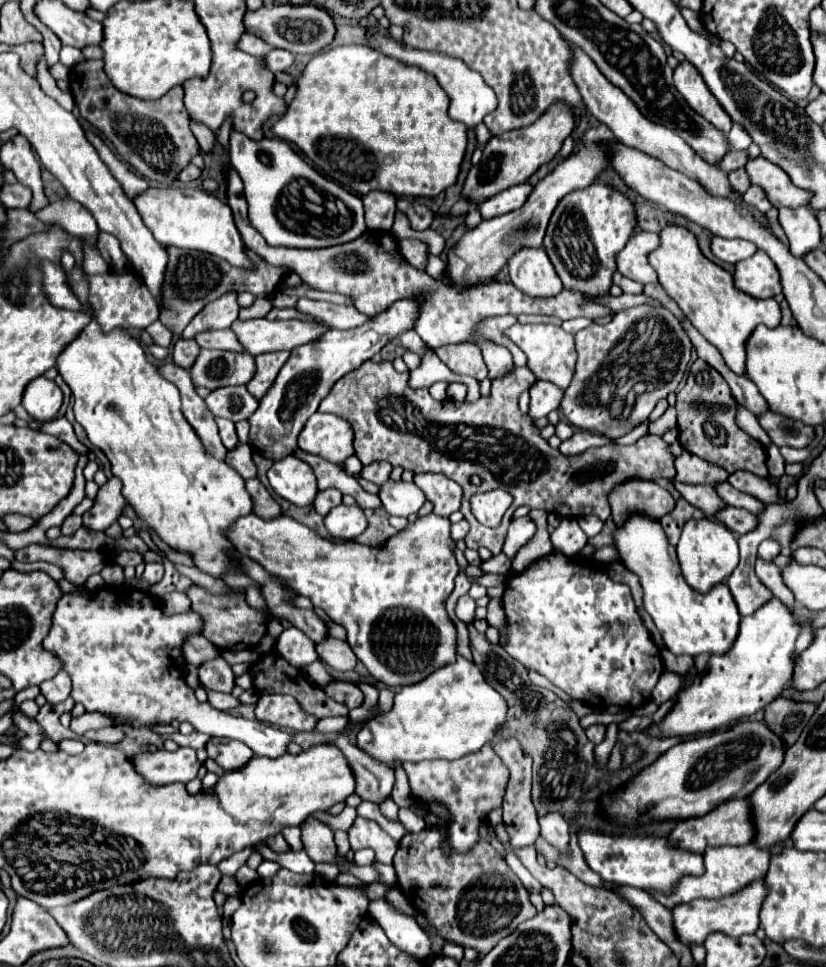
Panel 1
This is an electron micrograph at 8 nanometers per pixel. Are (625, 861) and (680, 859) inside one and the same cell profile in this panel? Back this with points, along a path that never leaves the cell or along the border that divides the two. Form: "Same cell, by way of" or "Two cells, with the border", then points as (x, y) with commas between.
Same cell, by way of (644, 864), (668, 854)

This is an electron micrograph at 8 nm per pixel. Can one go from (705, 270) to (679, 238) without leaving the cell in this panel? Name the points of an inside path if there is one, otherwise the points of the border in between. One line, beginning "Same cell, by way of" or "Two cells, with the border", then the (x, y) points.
Same cell, by way of (685, 257)

